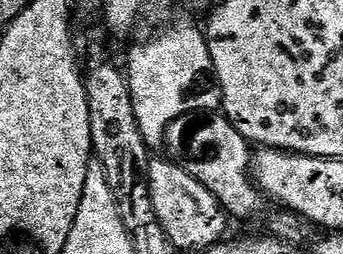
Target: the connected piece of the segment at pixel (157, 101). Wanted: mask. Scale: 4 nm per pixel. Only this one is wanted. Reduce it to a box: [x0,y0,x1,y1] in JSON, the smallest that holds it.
[126,23,222,149]

